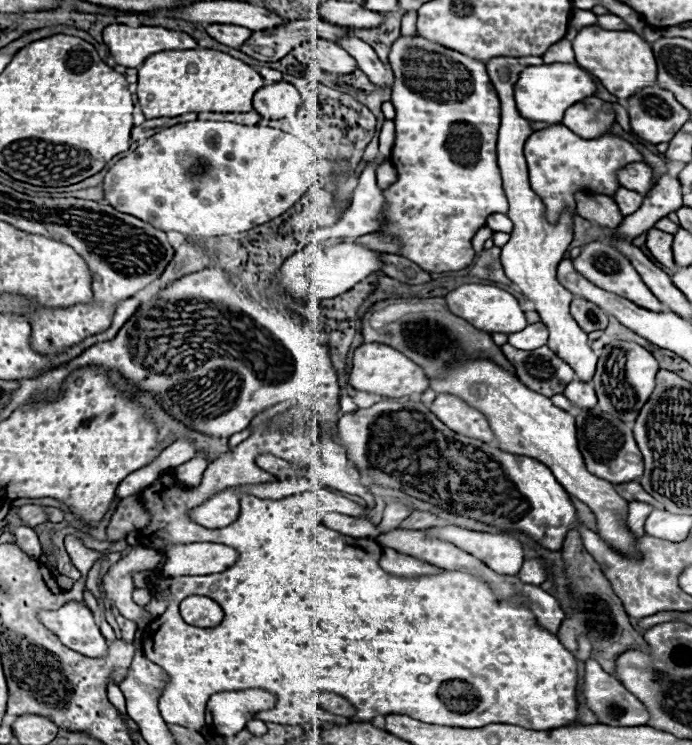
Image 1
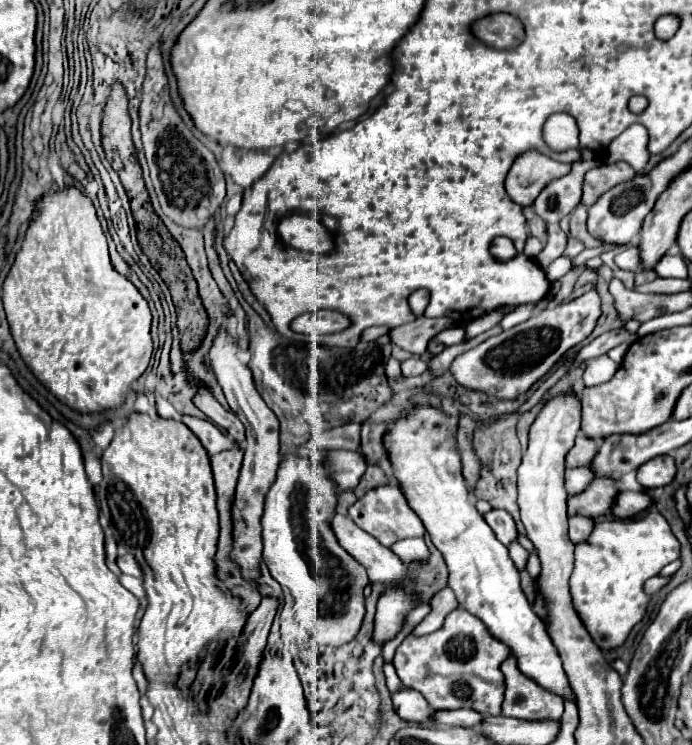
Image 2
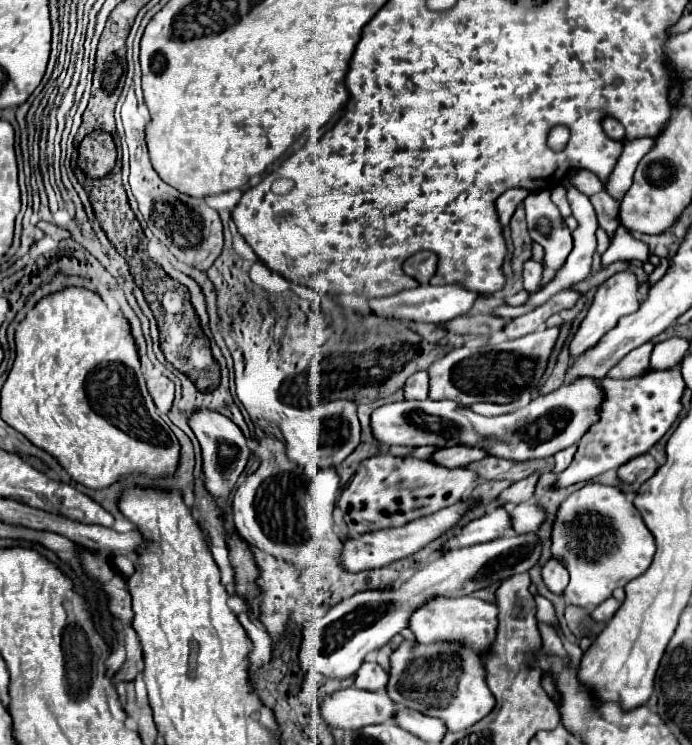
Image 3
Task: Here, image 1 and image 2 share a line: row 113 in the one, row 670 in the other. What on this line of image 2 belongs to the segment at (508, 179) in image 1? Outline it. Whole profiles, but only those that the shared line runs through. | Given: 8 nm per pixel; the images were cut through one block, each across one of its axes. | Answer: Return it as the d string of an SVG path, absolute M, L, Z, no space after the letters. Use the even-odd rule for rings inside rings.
M508 656L502 662L502 672L506 678L506 698L502 704L502 716L520 720L560 720L564 712L564 702L560 696L542 690L536 682L526 678L518 666L516 658Z

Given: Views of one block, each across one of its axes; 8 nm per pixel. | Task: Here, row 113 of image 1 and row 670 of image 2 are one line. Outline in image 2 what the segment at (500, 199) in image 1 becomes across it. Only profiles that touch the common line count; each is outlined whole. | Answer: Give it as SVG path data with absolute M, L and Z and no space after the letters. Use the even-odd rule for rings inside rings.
M444 620L442 628L432 634L408 634L396 648L396 656L392 662L402 684L418 690L428 700L432 710L472 708L484 716L500 716L500 706L504 700L504 674L500 672L500 664L508 658L508 654L510 648L500 644L496 638L490 638L486 626L480 620Z

